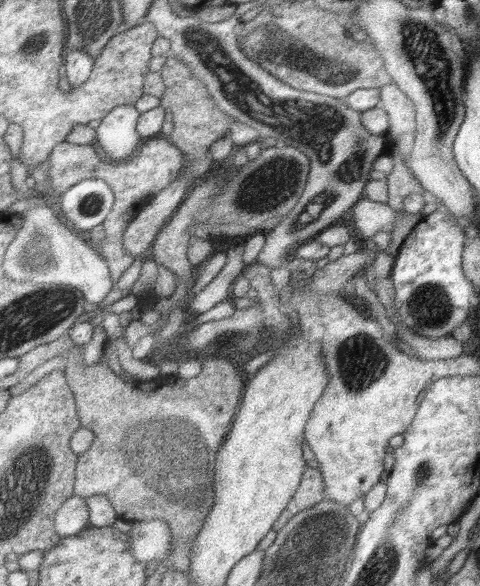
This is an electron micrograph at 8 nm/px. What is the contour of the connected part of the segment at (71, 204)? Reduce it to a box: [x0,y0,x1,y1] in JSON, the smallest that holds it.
[60,179,114,233]

